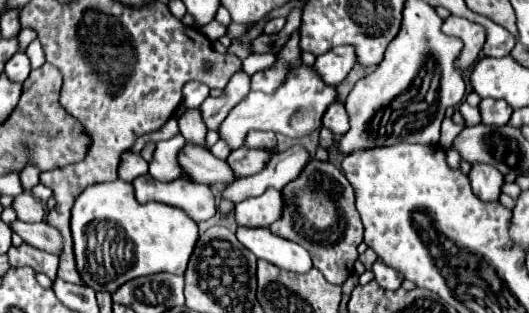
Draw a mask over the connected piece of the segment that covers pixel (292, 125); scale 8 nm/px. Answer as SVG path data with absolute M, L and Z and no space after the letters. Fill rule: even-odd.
M300 65L288 73L286 83L276 93L266 95L260 91L252 91L244 101L240 101L228 113L218 133L220 139L228 143L230 149L242 147L248 131L274 131L286 137L304 137L322 125L322 115L328 109L328 105L336 101L336 97L338 97L336 89L324 85L322 79L312 71L312 67ZM314 119L316 119L316 127L314 127Z

